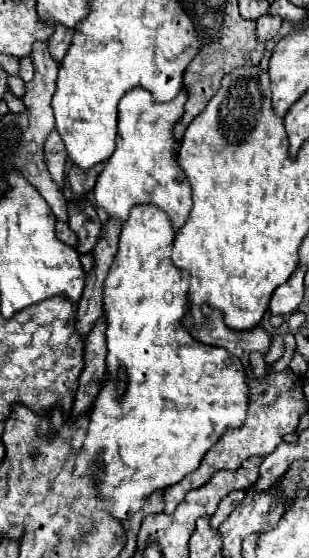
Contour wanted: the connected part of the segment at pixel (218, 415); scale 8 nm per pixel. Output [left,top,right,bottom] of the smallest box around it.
[74,204,250,522]

